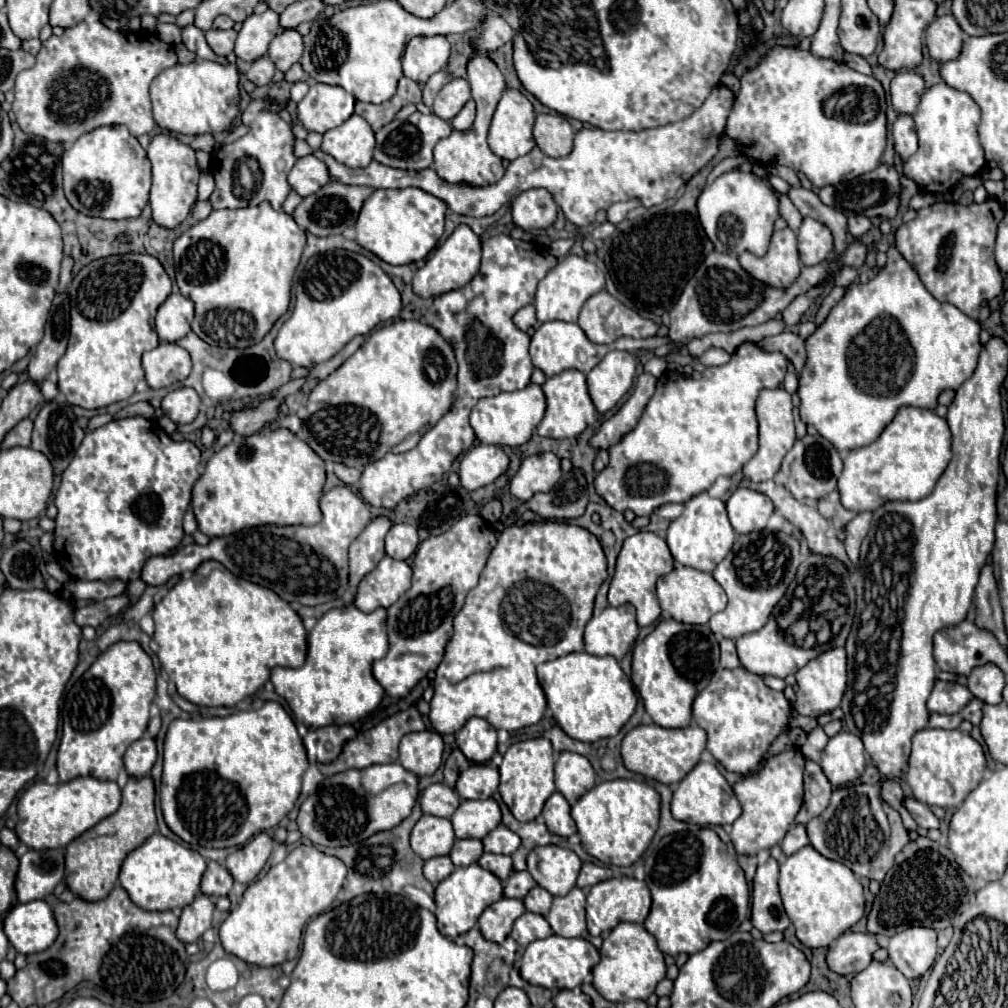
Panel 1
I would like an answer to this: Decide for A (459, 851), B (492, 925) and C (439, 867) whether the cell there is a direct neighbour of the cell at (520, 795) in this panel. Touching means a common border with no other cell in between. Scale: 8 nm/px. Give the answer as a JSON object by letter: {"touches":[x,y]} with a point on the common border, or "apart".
{"A":"apart","B":"apart","C":"apart"}

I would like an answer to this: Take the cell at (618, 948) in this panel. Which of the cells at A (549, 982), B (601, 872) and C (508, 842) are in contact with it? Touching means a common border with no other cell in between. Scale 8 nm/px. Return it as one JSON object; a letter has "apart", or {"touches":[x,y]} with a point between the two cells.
{"A":{"touches":[596,964]},"B":"apart","C":"apart"}

